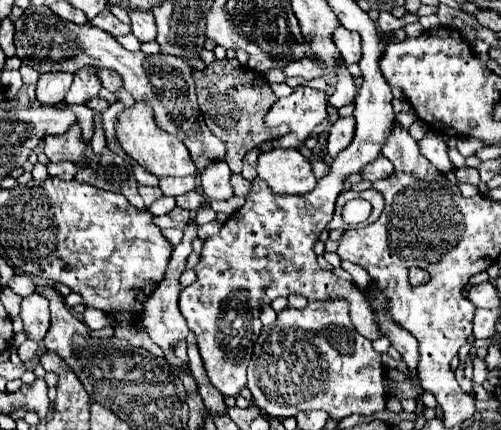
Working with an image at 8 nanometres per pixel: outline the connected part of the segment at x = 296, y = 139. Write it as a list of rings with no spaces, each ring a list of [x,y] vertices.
[[[296,87],[290,97],[278,99],[268,115],[266,127],[278,127],[282,123],[290,125],[290,133],[278,141],[274,147],[296,149],[306,141],[310,131],[326,117],[326,93],[310,87]]]

